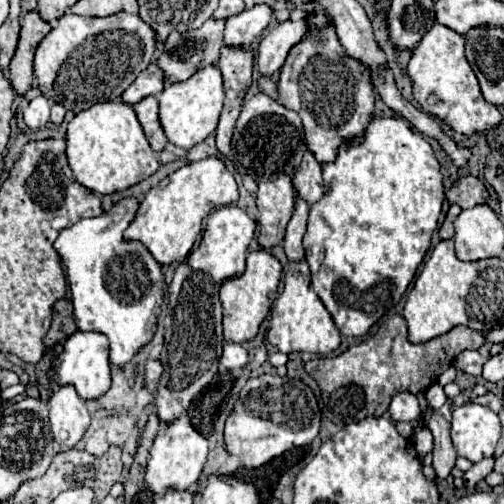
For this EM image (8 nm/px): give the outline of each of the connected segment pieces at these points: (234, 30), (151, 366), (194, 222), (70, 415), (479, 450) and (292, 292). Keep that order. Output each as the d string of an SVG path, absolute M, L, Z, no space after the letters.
M255 4L235 14L225 24L225 44L227 46L251 46L269 26L273 8L267 4Z
M147 360L147 364L145 364L145 388L147 388L147 392L155 392L159 378L161 378L161 372L163 372L163 366L159 360Z
M209 156L199 162L191 162L175 170L171 178L159 182L145 194L139 214L125 230L125 238L143 242L161 266L185 260L197 240L197 234L201 232L201 220L217 206L235 204L237 200L237 182L221 158Z
M59 386L49 398L49 422L53 440L63 448L75 448L89 428L89 412L73 386Z
M463 404L453 410L451 440L457 456L471 462L491 458L501 438L501 422L495 412L481 404Z
M307 262L299 264L289 264L289 270L283 278L283 292L273 304L271 312L271 322L267 330L266 348L269 354L274 352L315 352L315 354L329 354L337 350L341 344L341 334L319 300L319 296L311 288L311 276L309 276L309 266Z

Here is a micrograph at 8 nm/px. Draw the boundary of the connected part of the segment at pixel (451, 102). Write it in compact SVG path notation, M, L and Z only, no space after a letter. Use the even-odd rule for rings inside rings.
M435 24L413 50L407 66L407 74L413 82L413 96L423 112L441 118L455 132L471 136L489 128L495 128L503 116L497 106L485 102L477 76L465 60L465 38L447 26ZM459 54L459 58L457 58Z

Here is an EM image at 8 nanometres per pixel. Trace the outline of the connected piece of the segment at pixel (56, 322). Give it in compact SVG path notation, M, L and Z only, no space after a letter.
M61 298L53 306L53 322L45 336L45 344L55 346L57 342L69 338L73 332L77 332L77 326L73 320L73 304L67 298Z

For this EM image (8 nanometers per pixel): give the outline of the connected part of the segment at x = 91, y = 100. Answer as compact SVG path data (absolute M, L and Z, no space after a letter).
M65 12L61 18L59 18L59 24L41 40L39 48L37 48L37 54L35 54L35 78L39 82L39 88L41 92L53 100L53 102L59 102L63 104L67 110L73 110L73 112L81 112L97 102L109 102L109 100L117 100L131 84L133 84L133 78L137 78L139 72L143 72L149 62L153 60L153 50L155 50L155 32L137 16L137 14L129 14L129 12L117 12L113 16L107 16L107 18L85 18L85 16L77 16L73 12Z

